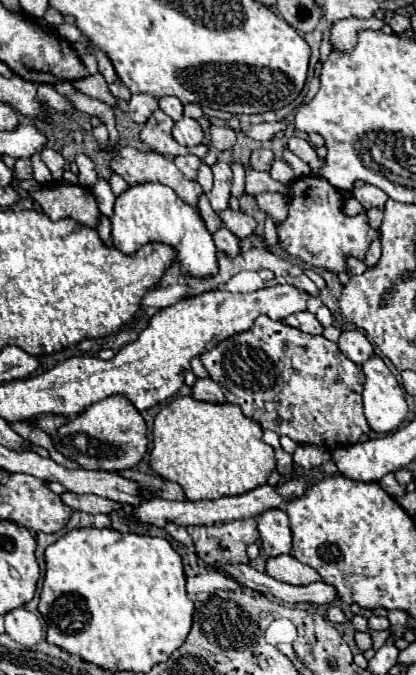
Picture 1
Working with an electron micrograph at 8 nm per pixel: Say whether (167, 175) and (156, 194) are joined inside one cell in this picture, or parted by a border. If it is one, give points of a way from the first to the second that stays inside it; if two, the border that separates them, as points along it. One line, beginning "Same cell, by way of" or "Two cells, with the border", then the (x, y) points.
Two cells, with the border (131, 186), (146, 183), (165, 185), (173, 189), (184, 203), (199, 210)

